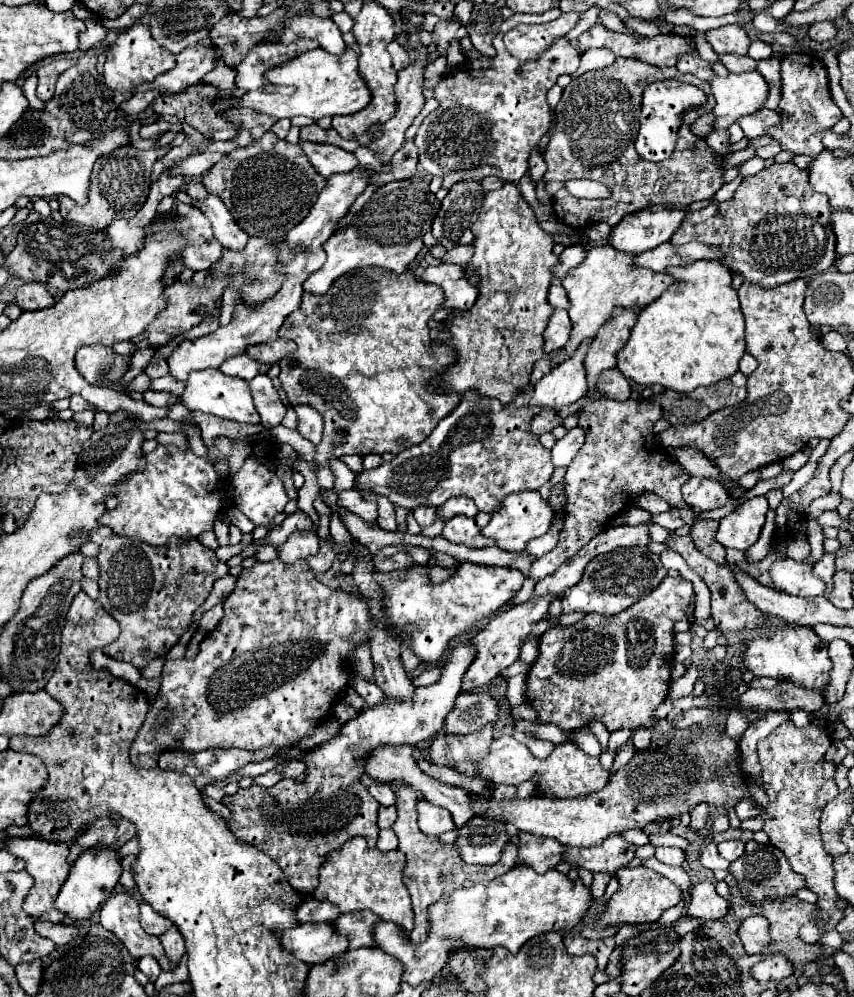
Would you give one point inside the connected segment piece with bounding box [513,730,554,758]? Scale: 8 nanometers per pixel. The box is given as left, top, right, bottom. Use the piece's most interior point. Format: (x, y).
(540, 748)

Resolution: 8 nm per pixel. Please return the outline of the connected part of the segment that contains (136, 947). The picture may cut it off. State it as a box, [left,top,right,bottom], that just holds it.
[100,891,172,969]

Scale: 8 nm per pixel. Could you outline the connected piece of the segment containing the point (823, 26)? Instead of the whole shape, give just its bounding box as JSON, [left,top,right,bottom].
[808,21,838,43]

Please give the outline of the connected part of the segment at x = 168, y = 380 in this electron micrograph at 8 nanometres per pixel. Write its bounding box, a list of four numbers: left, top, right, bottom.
[152,374,185,395]

